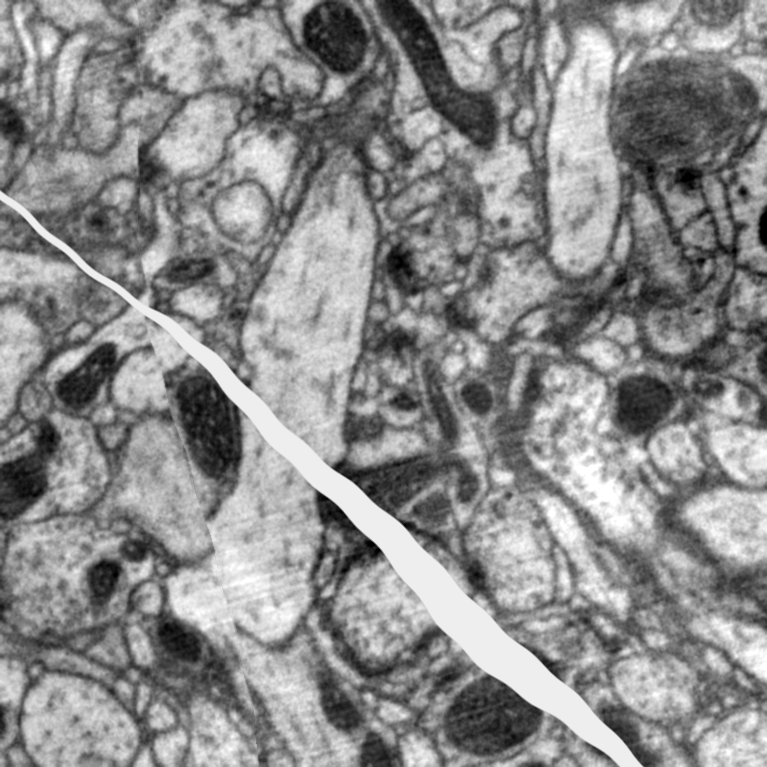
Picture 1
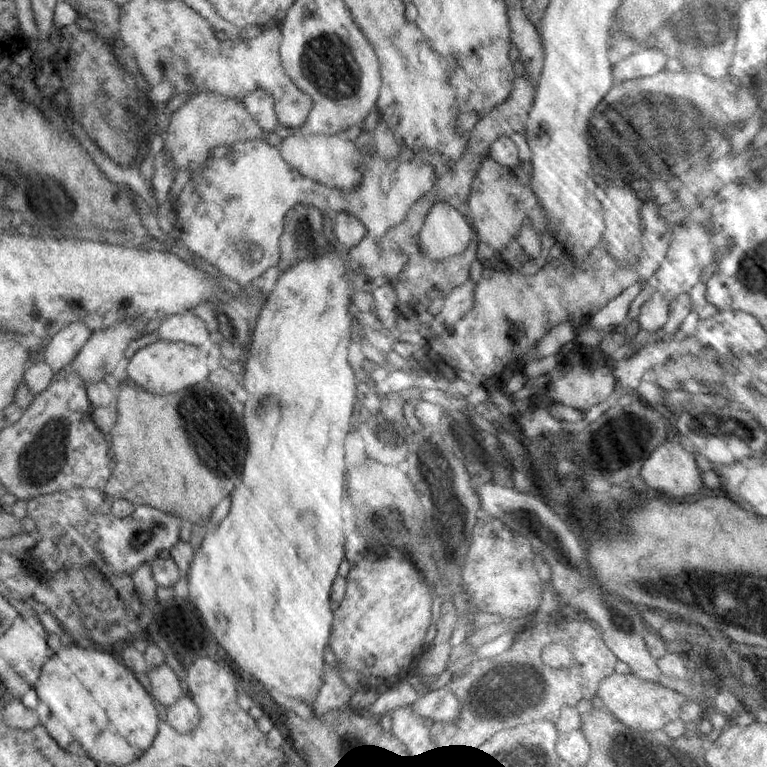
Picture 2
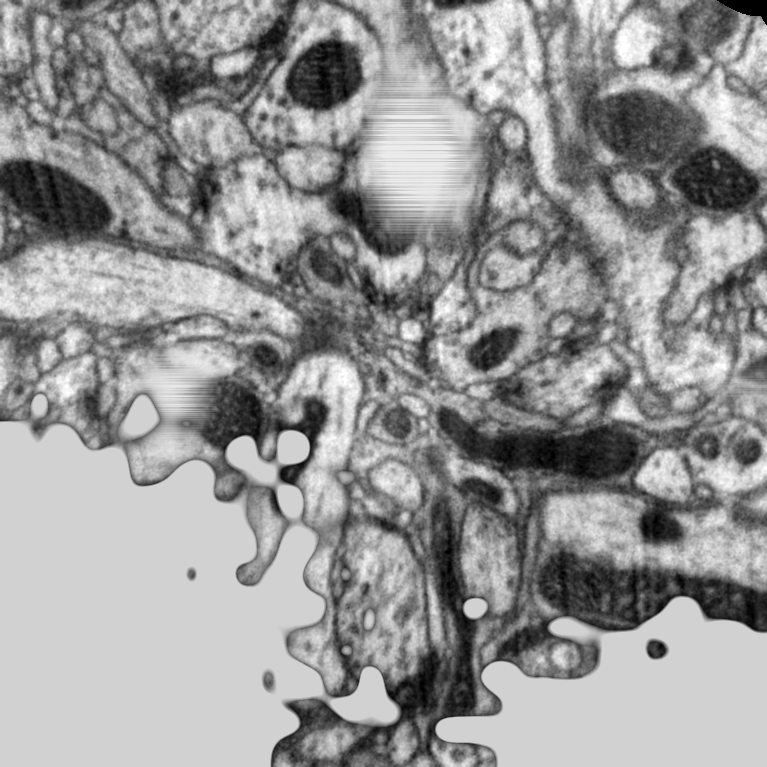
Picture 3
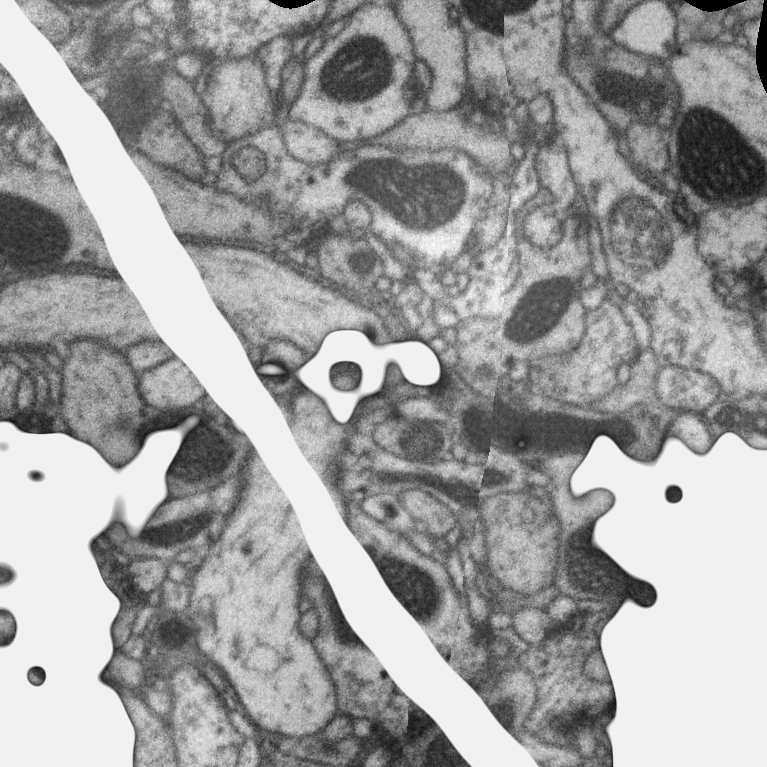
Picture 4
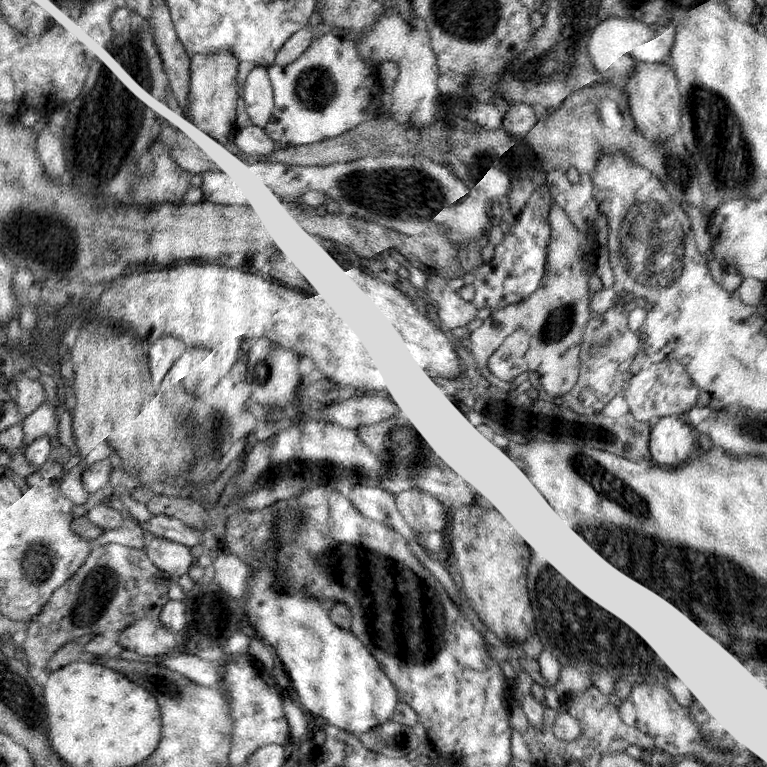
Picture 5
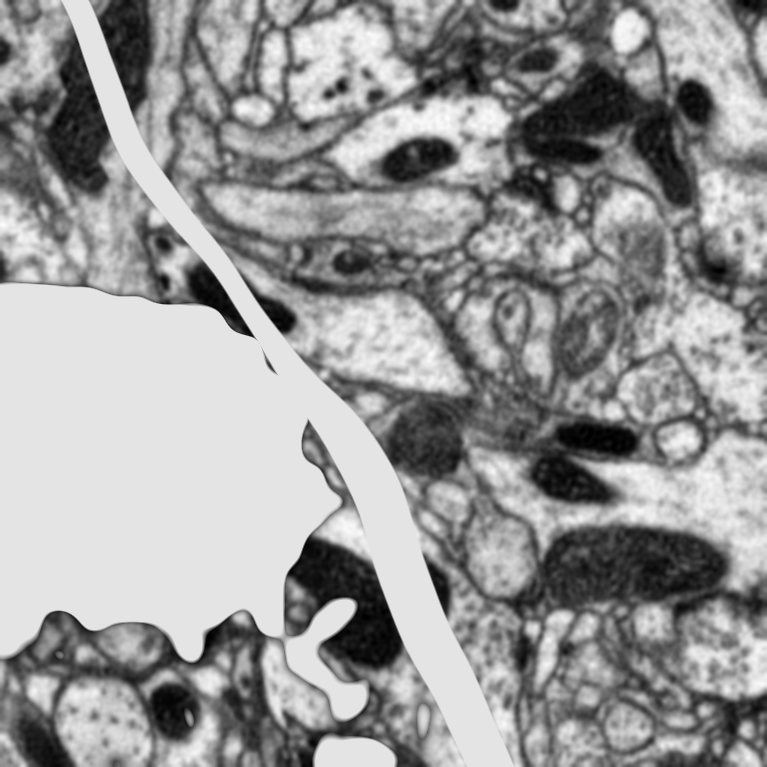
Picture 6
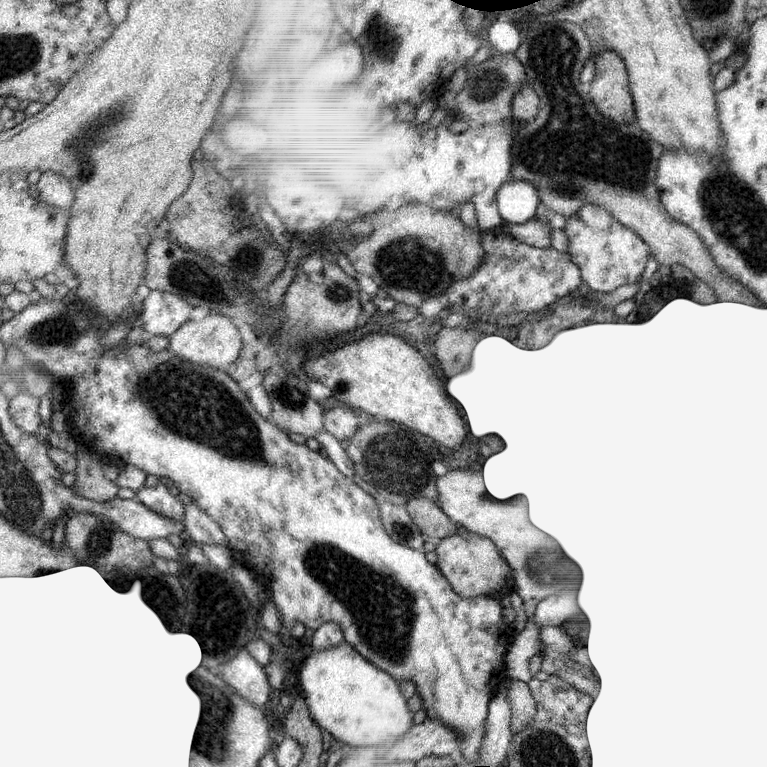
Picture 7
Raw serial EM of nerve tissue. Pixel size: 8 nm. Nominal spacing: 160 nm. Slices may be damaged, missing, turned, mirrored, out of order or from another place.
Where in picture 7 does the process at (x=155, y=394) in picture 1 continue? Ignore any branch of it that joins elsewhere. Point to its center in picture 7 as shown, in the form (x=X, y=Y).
(x=213, y=343)

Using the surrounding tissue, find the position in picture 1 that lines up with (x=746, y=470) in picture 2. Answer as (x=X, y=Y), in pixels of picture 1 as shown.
(x=751, y=446)

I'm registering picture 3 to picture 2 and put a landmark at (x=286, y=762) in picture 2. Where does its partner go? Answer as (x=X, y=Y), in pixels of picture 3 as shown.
(x=281, y=749)

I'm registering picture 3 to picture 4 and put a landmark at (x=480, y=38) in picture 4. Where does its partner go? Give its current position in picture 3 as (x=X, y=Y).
(x=449, y=24)

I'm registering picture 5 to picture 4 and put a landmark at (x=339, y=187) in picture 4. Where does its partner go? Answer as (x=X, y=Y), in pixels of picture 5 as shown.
(x=303, y=186)

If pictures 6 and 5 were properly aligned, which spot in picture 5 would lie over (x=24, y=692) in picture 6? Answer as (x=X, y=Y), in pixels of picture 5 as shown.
(x=20, y=677)

